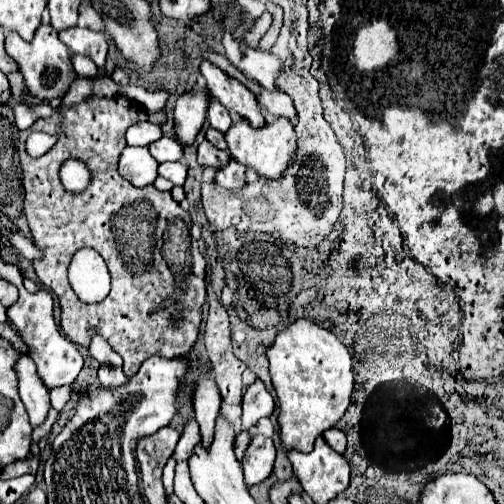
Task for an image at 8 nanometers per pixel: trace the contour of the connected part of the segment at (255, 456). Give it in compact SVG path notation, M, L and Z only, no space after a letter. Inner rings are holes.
M262 434L252 436L252 442L242 460L244 480L248 486L258 484L264 478L268 478L274 466L274 456L276 456L276 450L274 450L272 438L264 438Z

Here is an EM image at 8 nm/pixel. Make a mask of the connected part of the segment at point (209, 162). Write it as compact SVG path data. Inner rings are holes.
M202 138L200 144L198 144L198 162L202 166L214 166L214 168L218 168L218 166L222 166L222 164L228 162L228 152L218 150L206 138Z

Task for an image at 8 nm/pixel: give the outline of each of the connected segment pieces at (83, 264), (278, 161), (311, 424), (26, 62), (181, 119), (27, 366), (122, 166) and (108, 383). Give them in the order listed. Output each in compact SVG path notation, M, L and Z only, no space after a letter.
M82 248L70 262L70 286L82 302L102 302L110 290L104 258L92 248Z
M240 118L230 126L226 134L226 142L232 158L236 158L244 166L252 166L258 174L268 178L282 176L282 172L288 168L296 152L296 132L294 132L294 124L288 122L288 118L266 120L262 128L252 128L248 126L248 122Z
M296 320L280 332L268 350L270 376L278 396L280 440L286 452L312 452L314 440L332 428L346 412L354 390L354 366L348 348L330 330L310 322Z
M40 24L30 42L24 42L20 38L20 34L16 34L16 32L8 32L6 34L6 50L20 64L20 72L26 80L28 92L42 100L54 100L54 98L62 96L62 92L66 92L68 86L72 84L72 80L76 78L68 48L60 42L58 32L50 24Z
M186 92L178 98L174 106L174 132L182 146L190 146L196 140L206 120L208 98L206 92Z
M22 356L16 364L18 380L20 380L20 398L28 410L30 424L40 426L44 418L48 416L50 410L50 400L48 400L48 388L40 380L36 366L30 356Z
M126 146L118 164L120 176L132 186L148 186L158 176L158 162L146 146Z
M100 364L98 380L106 388L116 388L116 386L122 386L122 384L128 382L128 378L124 376L122 368L114 368L114 366L108 366L108 364Z

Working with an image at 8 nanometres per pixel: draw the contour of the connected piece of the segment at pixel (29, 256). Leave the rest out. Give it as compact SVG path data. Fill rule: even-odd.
M11 233L9 236L10 245L25 259L33 262L42 258L42 253L34 244L21 233Z

